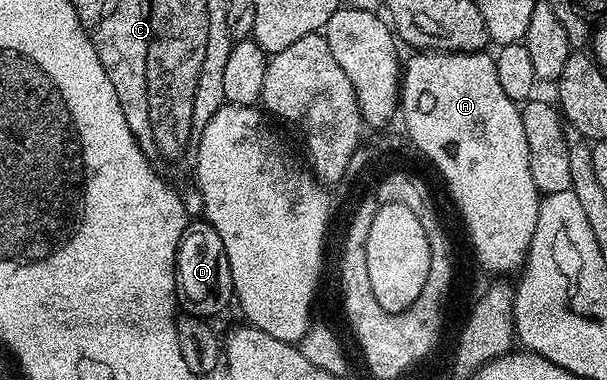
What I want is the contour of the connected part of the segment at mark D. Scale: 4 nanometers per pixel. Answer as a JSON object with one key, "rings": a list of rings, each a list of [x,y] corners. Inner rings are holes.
{"rings":[[[198,221],[182,235],[178,255],[174,257],[176,293],[185,313],[210,320],[213,314],[220,313],[229,302],[235,301],[235,292],[232,272],[228,268],[228,256],[224,252],[224,240],[220,240],[216,228],[212,228],[209,222]]]}

